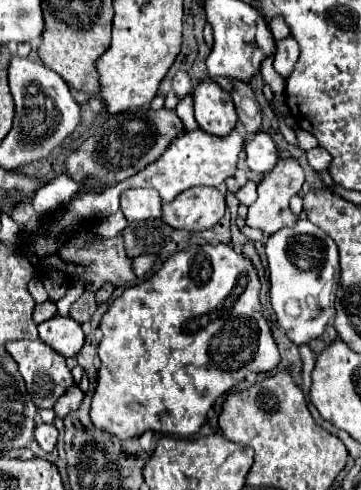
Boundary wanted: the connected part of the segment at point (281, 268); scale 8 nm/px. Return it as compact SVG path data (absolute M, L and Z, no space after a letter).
M301 218L293 228L283 228L269 236L267 246L269 262L269 300L277 314L277 324L285 330L287 338L303 346L319 338L327 324L335 318L335 292L339 288L339 250L329 234L313 222Z

